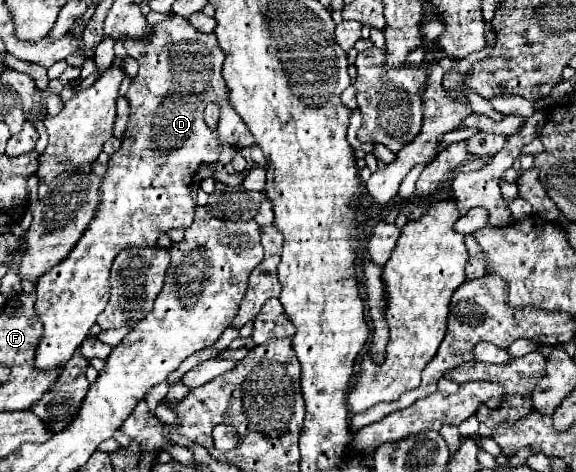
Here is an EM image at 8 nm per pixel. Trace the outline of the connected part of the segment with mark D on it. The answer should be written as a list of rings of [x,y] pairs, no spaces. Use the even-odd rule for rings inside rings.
[[[170,16],[168,20],[156,24],[154,32],[146,36],[146,40],[126,40],[126,50],[128,56],[140,64],[140,70],[126,94],[126,100],[130,104],[130,120],[122,136],[120,150],[114,152],[108,160],[108,170],[100,184],[100,204],[96,208],[96,216],[88,224],[86,234],[82,234],[76,248],[72,248],[60,264],[40,276],[36,284],[38,298],[34,308],[44,326],[44,334],[38,342],[34,358],[34,366],[40,372],[60,370],[88,336],[90,326],[96,322],[96,316],[108,304],[108,272],[116,254],[128,246],[156,246],[158,234],[168,232],[170,228],[188,228],[192,224],[196,206],[196,202],[190,198],[190,184],[196,170],[204,162],[218,160],[222,146],[242,150],[254,144],[252,134],[230,134],[228,122],[232,122],[234,116],[228,120],[228,88],[222,78],[224,56],[214,34],[196,30],[192,24],[184,22],[182,16]],[[208,102],[218,102],[222,106],[216,130],[208,128],[204,122],[204,106]]]

